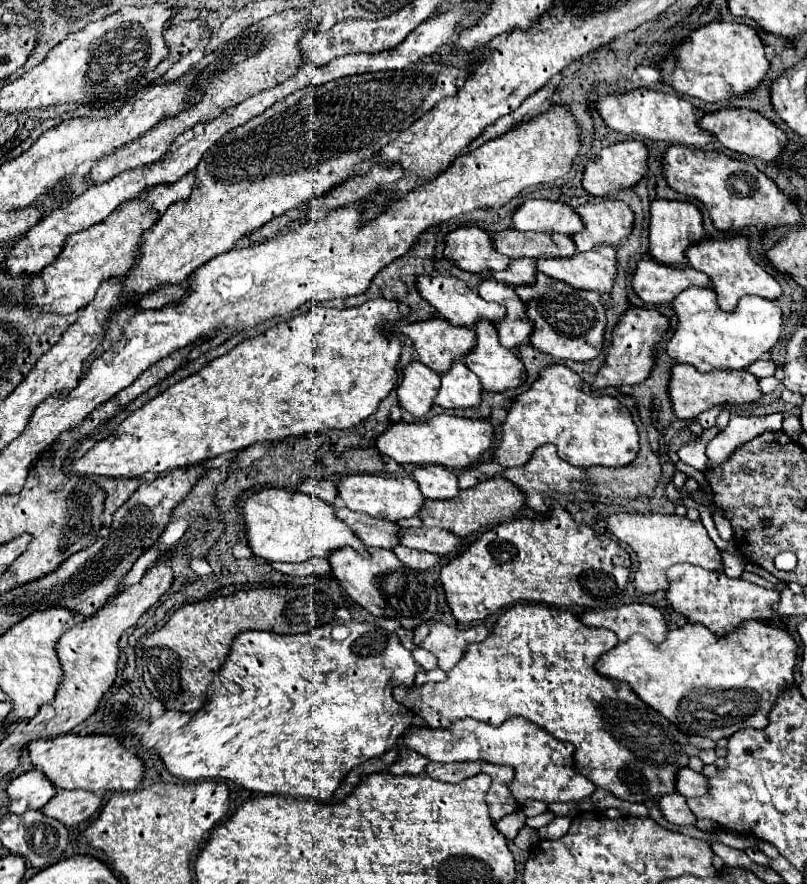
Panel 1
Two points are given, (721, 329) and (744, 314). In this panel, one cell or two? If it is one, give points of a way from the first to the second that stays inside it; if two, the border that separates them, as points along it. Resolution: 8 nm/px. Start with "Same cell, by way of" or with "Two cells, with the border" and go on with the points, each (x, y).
Same cell, by way of (733, 327)

